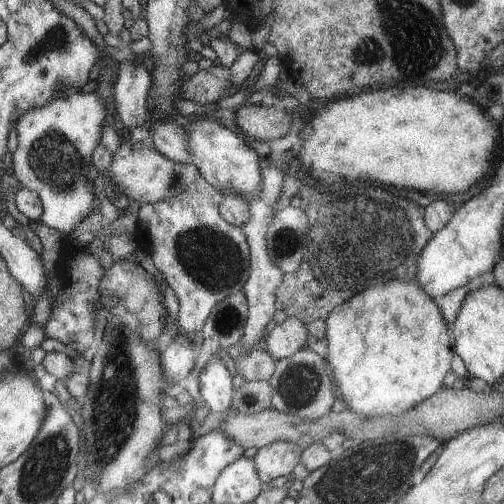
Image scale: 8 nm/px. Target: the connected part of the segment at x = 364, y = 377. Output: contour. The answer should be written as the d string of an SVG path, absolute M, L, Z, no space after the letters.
M383 282L383 284L375 284L375 286L377 286L377 288L369 288L369 290L365 290L365 292L359 292L359 296L347 298L345 302L333 308L324 320L324 338L325 346L327 346L325 362L327 362L327 368L329 368L331 378L333 378L336 396L345 402L347 405L346 408L353 410L355 414L359 414L359 416L363 416L363 418L375 418L375 416L383 416L383 414L399 414L407 410L407 408L419 404L421 400L429 398L436 390L441 388L441 380L443 380L443 376L450 370L449 363L451 362L453 353L455 353L453 344L451 343L452 324L447 324L447 322L443 320L439 308L437 308L436 304L427 294L419 292L419 290L421 290L419 286L415 288L415 284L411 284L411 282L405 282L405 284L401 284L401 282L389 282L389 284L385 284L385 282Z

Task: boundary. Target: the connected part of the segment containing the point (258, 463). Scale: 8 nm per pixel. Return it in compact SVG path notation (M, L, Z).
M273 441L258 448L252 460L262 484L288 480L293 468L300 462L302 449L289 441Z

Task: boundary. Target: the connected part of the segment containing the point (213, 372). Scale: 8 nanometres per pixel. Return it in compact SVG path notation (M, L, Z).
M216 355L201 368L197 378L199 398L208 412L221 412L230 406L232 373Z

